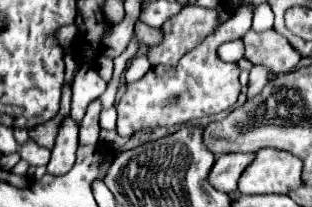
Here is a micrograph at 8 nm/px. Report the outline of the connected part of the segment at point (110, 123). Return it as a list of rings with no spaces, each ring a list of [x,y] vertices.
[[[114,108],[102,110],[102,114],[100,114],[100,128],[104,128],[104,130],[114,130],[116,128],[116,110]]]

